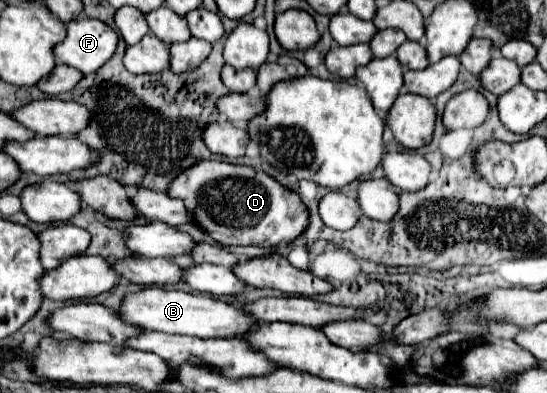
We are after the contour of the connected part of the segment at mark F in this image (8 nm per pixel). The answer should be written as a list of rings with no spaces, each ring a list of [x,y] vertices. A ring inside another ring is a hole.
[[[78,17],[68,23],[66,31],[66,39],[54,45],[54,57],[58,63],[76,67],[80,73],[96,71],[116,51],[116,31],[98,19]]]

